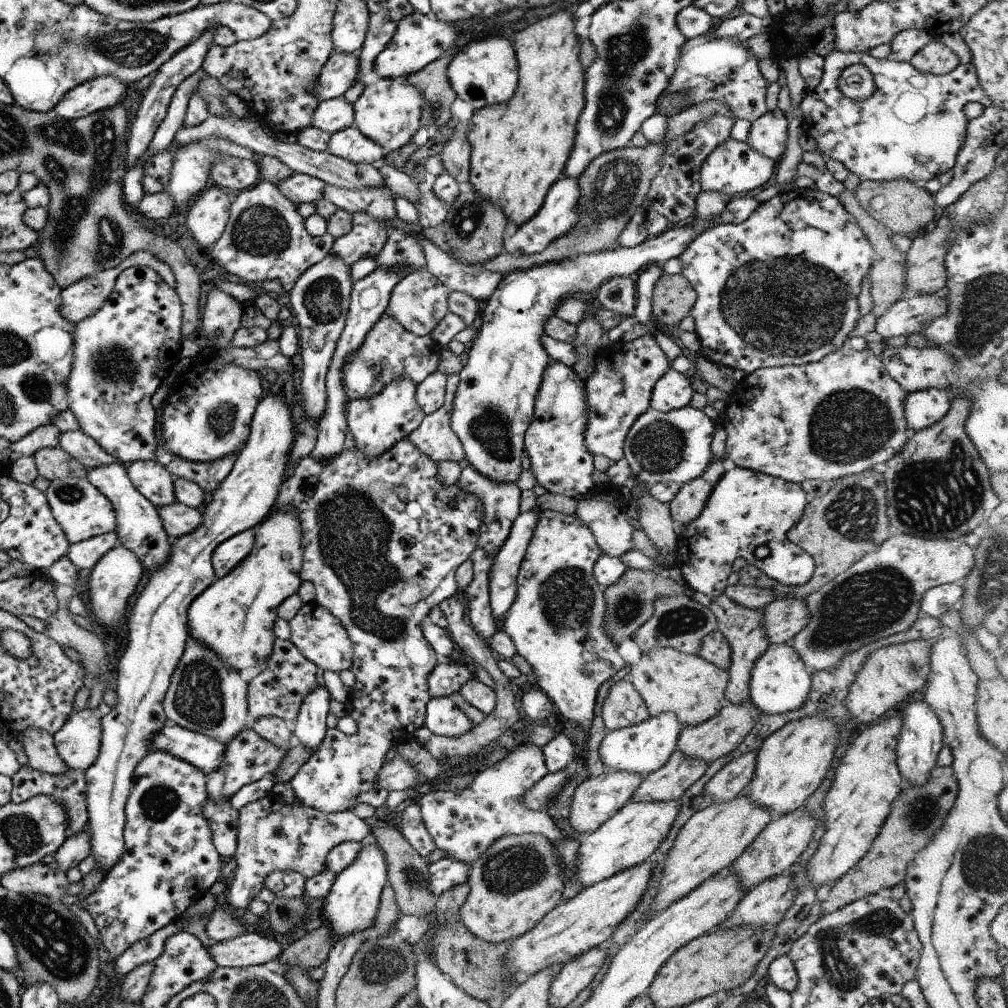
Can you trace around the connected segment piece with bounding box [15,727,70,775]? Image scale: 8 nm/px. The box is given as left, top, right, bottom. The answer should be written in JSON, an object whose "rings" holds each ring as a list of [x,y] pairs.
{"rings":[[[36,727],[15,730],[17,731],[23,732],[18,737],[28,756],[27,764],[32,768],[51,775],[59,775],[70,769],[56,750],[53,734]]]}

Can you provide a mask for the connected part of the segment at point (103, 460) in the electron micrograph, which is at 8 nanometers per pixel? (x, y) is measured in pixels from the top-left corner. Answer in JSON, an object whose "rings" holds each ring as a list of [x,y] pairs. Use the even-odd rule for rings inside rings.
{"rings":[[[82,430],[61,433],[59,446],[87,470],[116,462],[113,456]]]}

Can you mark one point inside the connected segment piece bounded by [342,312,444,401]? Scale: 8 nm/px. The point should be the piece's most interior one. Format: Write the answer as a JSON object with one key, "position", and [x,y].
{"position":[389,351]}

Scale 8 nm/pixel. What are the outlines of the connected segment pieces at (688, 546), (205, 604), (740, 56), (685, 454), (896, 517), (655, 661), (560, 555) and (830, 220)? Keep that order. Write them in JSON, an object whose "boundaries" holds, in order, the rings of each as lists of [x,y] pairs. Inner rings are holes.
{"boundaries":[[[[742,467],[726,471],[699,516],[677,531],[673,565],[680,568],[685,586],[709,597],[720,596],[727,587],[732,563],[740,556],[782,584],[791,587],[806,584],[815,569],[814,559],[787,537],[788,531],[803,515],[806,497],[799,483]],[[761,544],[770,548],[770,554],[764,559],[754,555]]],[[[294,507],[274,509],[254,529],[255,539],[252,550],[224,578],[218,578],[202,594],[199,594],[188,607],[187,626],[189,636],[200,644],[215,651],[225,665],[240,672],[248,666],[266,664],[273,651],[275,634],[273,626],[278,619],[277,608],[292,594],[298,592],[302,579],[303,530],[297,510]]],[[[712,32],[686,40],[681,48],[676,72],[664,93],[684,91],[691,106],[710,99],[719,100],[732,109],[735,120],[743,118],[753,123],[767,111],[766,97],[769,82],[758,70],[755,59],[746,45],[727,38],[711,38]]],[[[690,405],[662,412],[647,408],[630,427],[624,439],[624,454],[634,478],[651,487],[658,481],[674,481],[680,486],[700,476],[713,458],[712,437],[716,422]]],[[[966,395],[956,397],[944,417],[928,428],[911,433],[900,452],[887,462],[887,470],[883,473],[887,488],[886,512],[894,532],[925,539],[960,539],[970,535],[1000,504],[990,485],[990,470],[965,431],[965,422],[972,408],[973,402]]],[[[656,647],[642,654],[637,664],[631,665],[628,678],[647,704],[651,717],[665,712],[673,712],[683,726],[694,726],[716,716],[720,712],[722,708],[720,702],[725,697],[725,690],[729,681],[729,669],[723,669],[709,663],[698,653],[684,654],[675,648]]],[[[542,509],[540,512],[537,525],[533,530],[531,541],[529,542],[524,560],[522,561],[519,575],[517,576],[517,595],[512,603],[512,606],[505,614],[503,622],[503,631],[514,641],[516,645],[516,652],[523,656],[533,668],[533,676],[538,688],[542,689],[550,700],[555,704],[556,710],[561,714],[561,718],[564,725],[569,727],[580,727],[584,731],[588,732],[594,720],[594,709],[596,704],[596,697],[598,689],[601,684],[604,684],[607,680],[610,680],[611,676],[614,676],[626,663],[620,657],[618,653],[618,647],[611,641],[611,638],[604,630],[603,624],[606,614],[606,601],[604,588],[602,588],[598,581],[595,579],[593,573],[593,566],[596,561],[602,555],[601,548],[598,546],[592,531],[586,526],[582,525],[580,520],[574,518],[572,515],[567,515],[558,511]]],[[[816,188],[796,189],[778,193],[768,201],[760,203],[750,217],[742,223],[720,224],[697,236],[678,257],[682,263],[682,274],[691,282],[697,292],[697,299],[690,314],[695,320],[695,333],[700,340],[698,355],[734,370],[744,370],[748,375],[762,367],[781,367],[784,365],[803,365],[822,360],[827,354],[836,352],[848,340],[848,334],[860,319],[858,294],[862,292],[862,278],[869,274],[875,250],[860,228],[856,218],[832,195]]]]}

